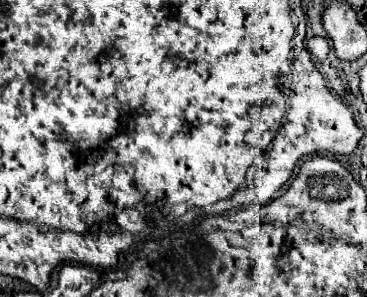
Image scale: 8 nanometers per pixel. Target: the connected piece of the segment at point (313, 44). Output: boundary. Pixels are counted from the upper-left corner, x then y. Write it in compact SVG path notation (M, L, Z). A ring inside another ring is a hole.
M320 36L310 38L310 40L306 42L306 46L308 46L308 52L314 54L320 62L322 62L322 60L328 56L328 52L330 52L330 46L328 46L326 38L320 38Z

